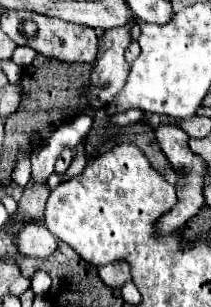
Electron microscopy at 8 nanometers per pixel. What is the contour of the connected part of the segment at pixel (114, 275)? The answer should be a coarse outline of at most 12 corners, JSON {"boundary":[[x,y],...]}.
{"boundary":[[125,260],[99,268],[107,286],[121,288],[131,280]]}

